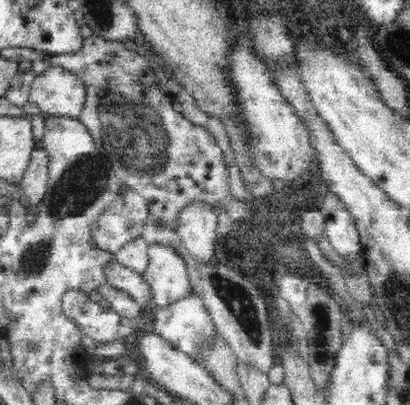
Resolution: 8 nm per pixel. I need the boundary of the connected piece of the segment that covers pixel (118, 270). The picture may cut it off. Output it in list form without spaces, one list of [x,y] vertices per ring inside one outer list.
[[[109,259],[102,262],[102,275],[104,283],[126,292],[145,309],[148,308],[147,301],[150,296],[146,284],[141,280],[141,274],[126,269],[115,259]]]

